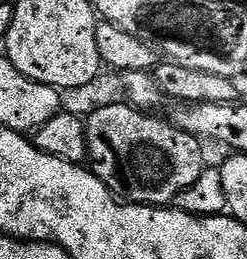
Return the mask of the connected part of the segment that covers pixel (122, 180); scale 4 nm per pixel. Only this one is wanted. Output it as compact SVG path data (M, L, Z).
M127 101L108 103L100 107L92 116L87 116L84 128L88 142L88 163L90 169L110 189L117 199L126 203L137 203L139 207L167 207L175 204L176 198L206 169L201 140L186 133L167 118L159 119L159 114L141 111Z

